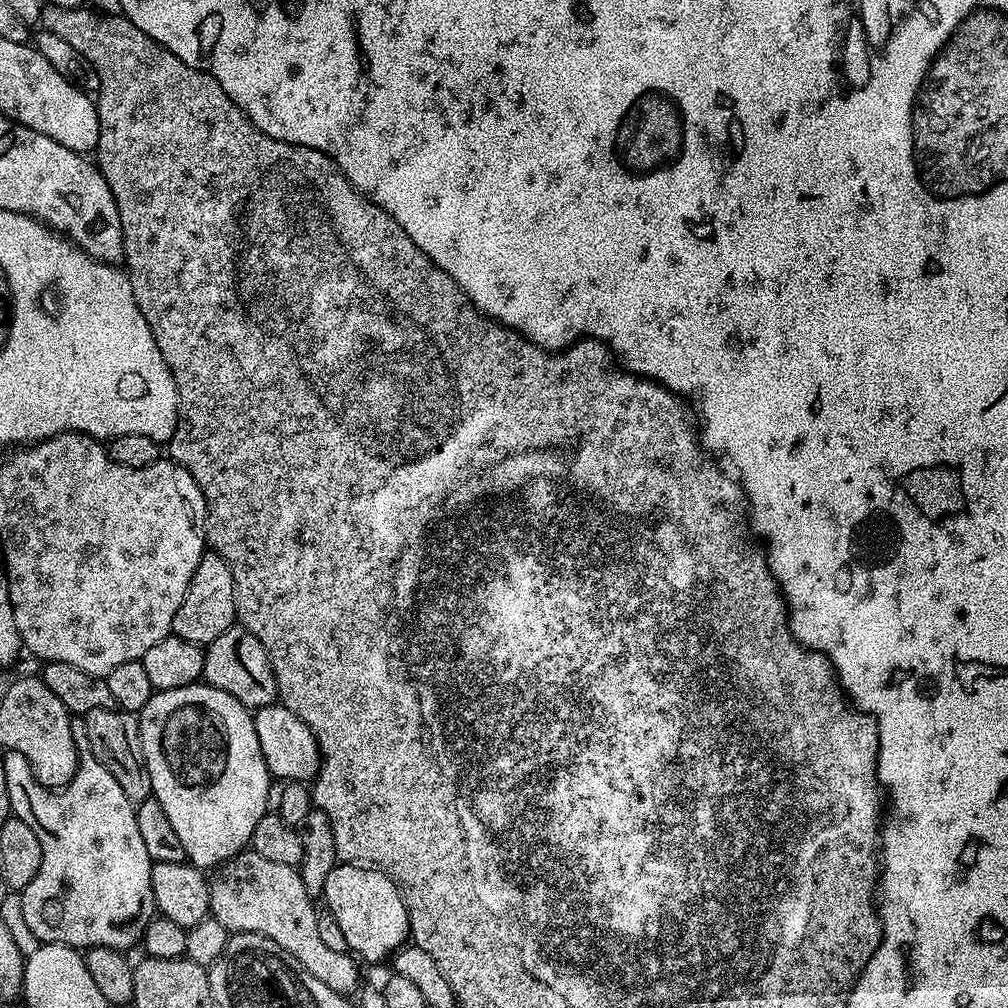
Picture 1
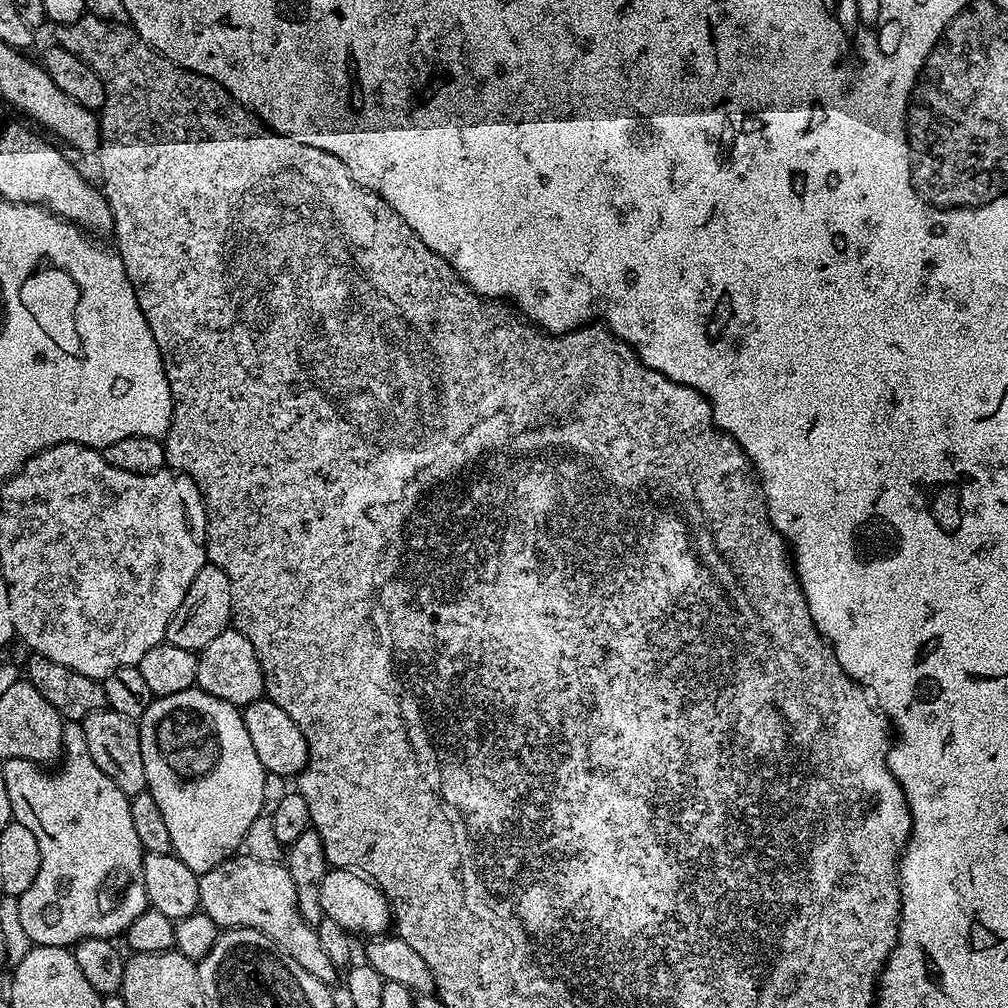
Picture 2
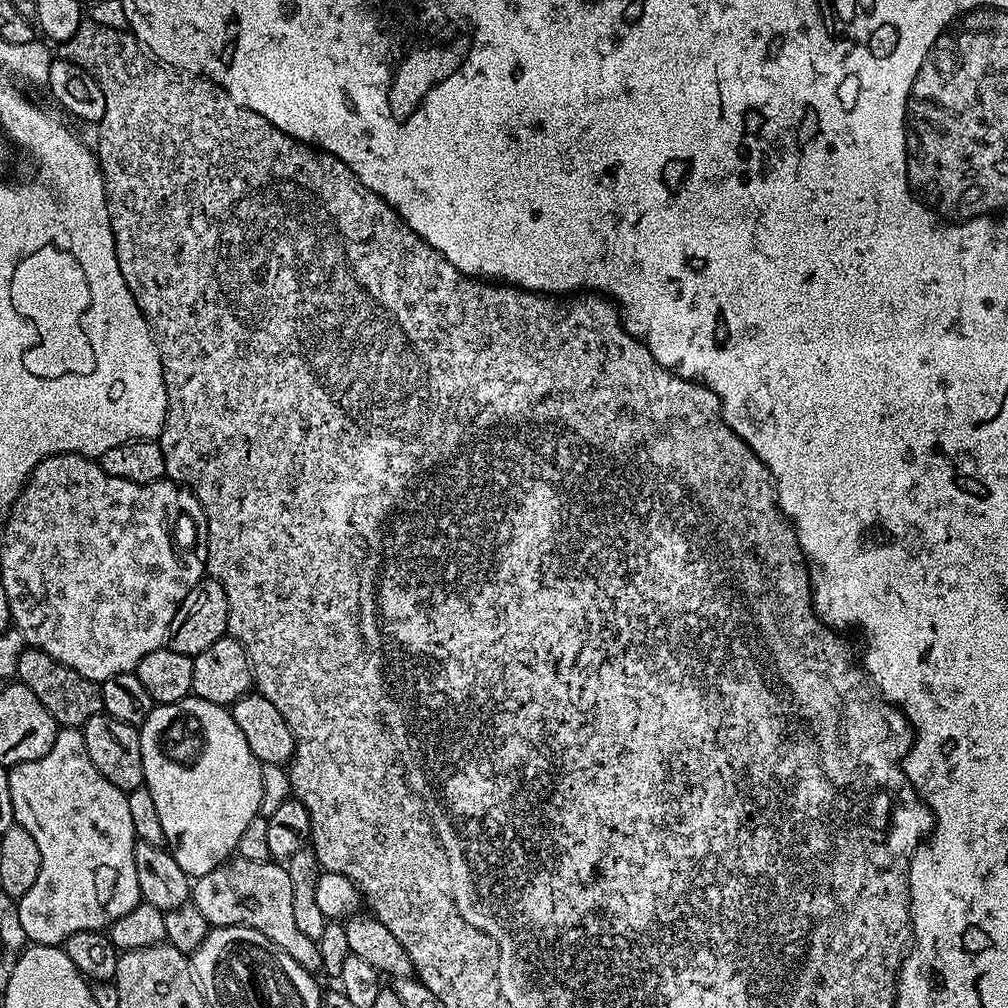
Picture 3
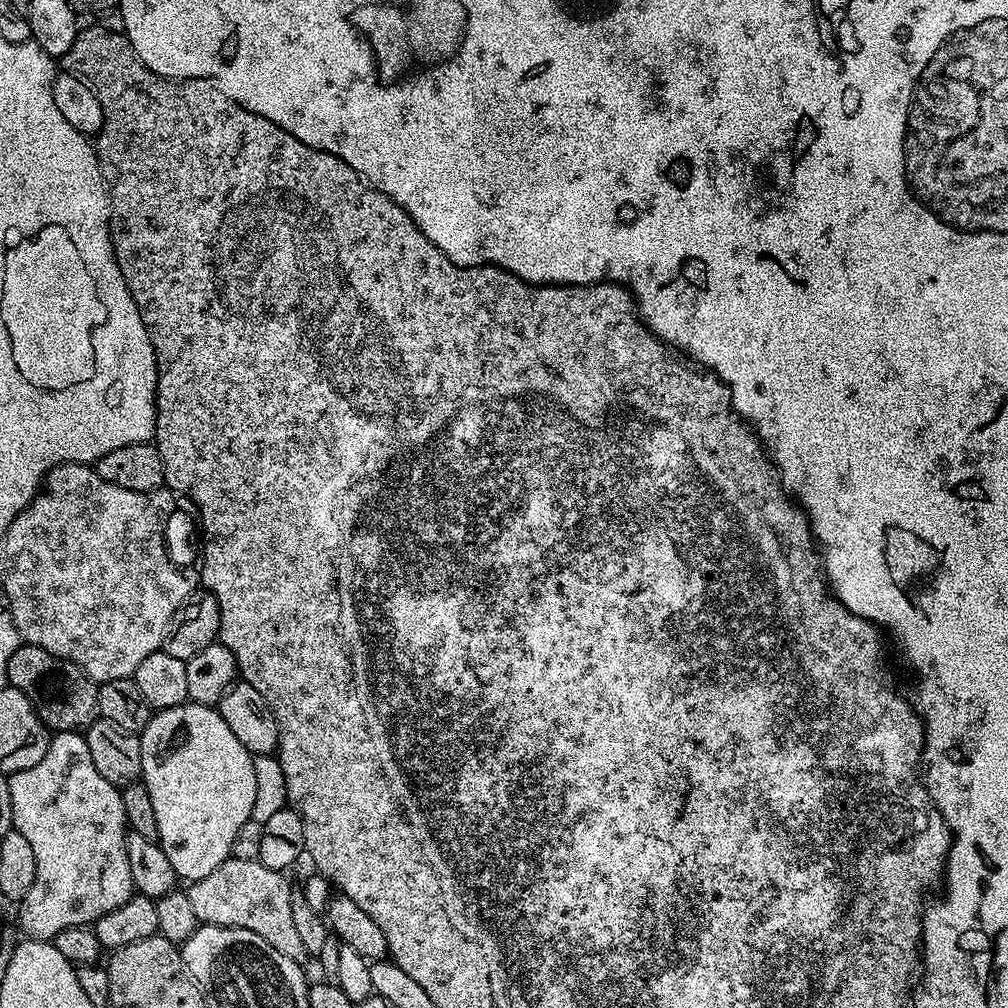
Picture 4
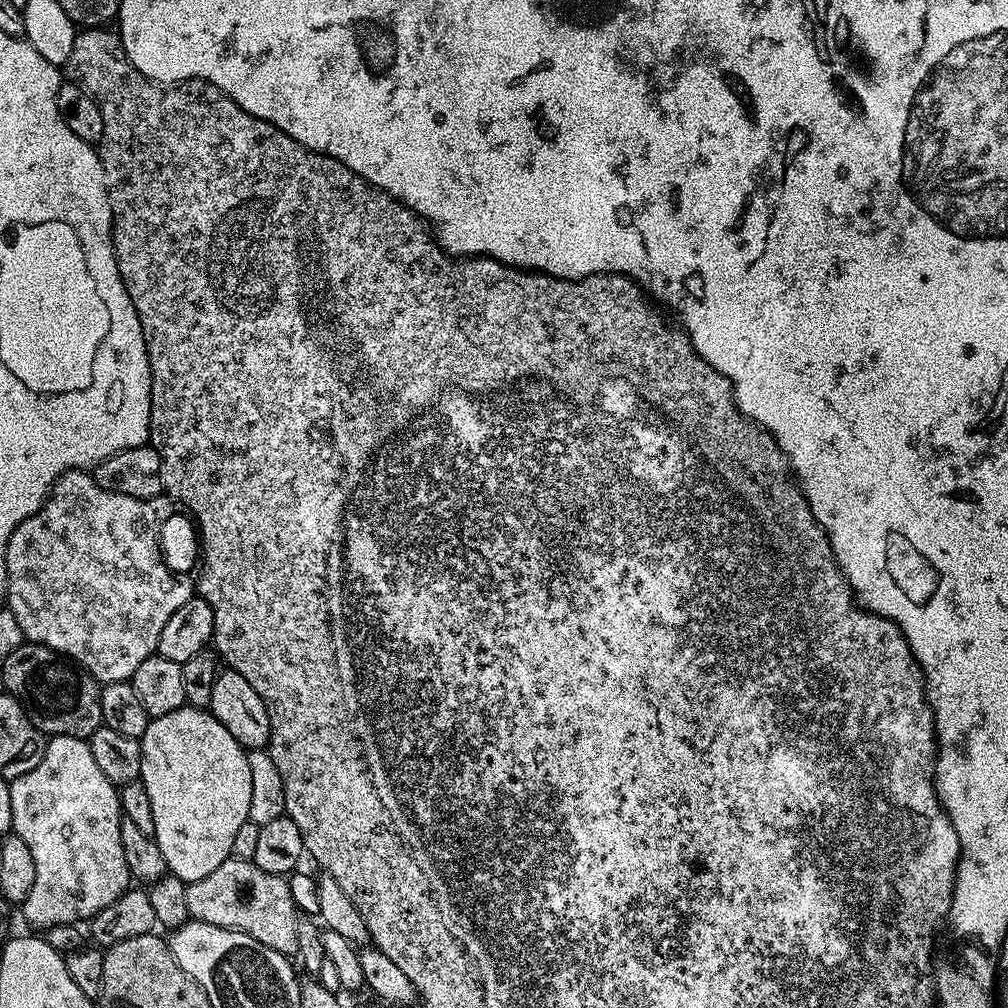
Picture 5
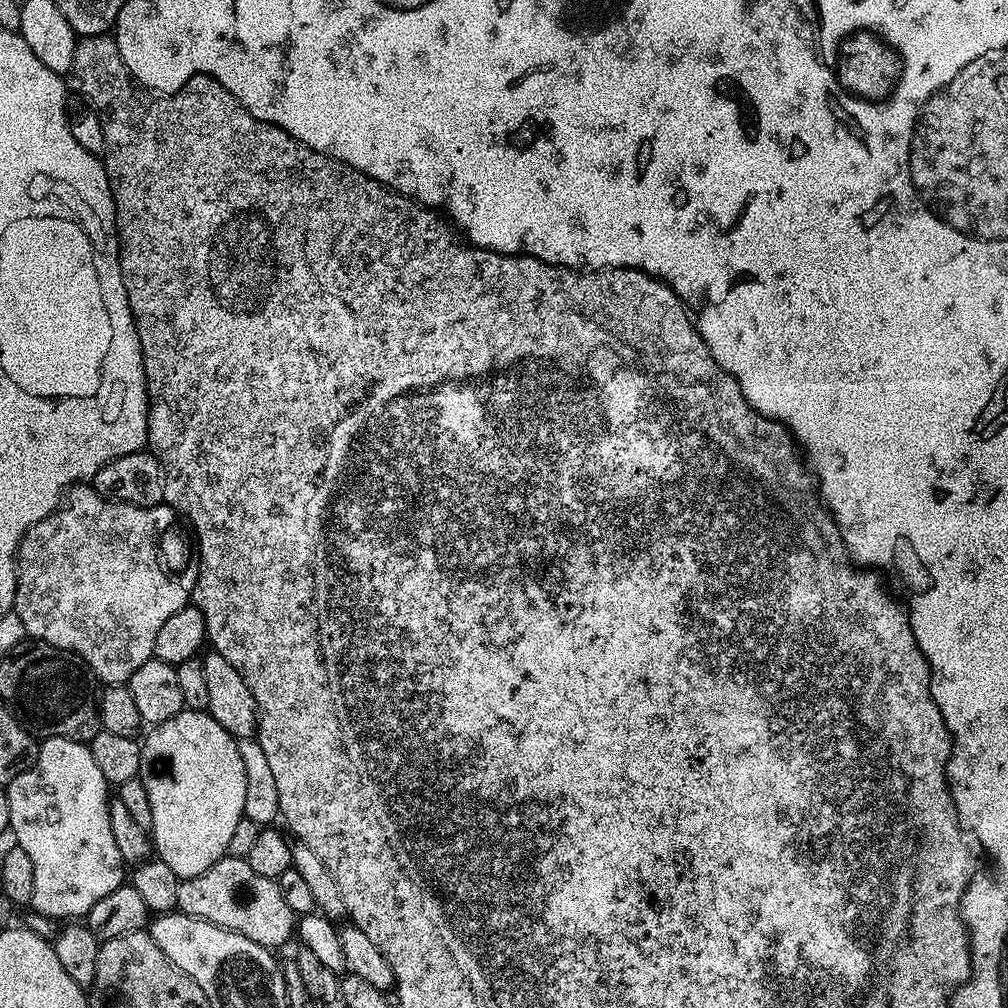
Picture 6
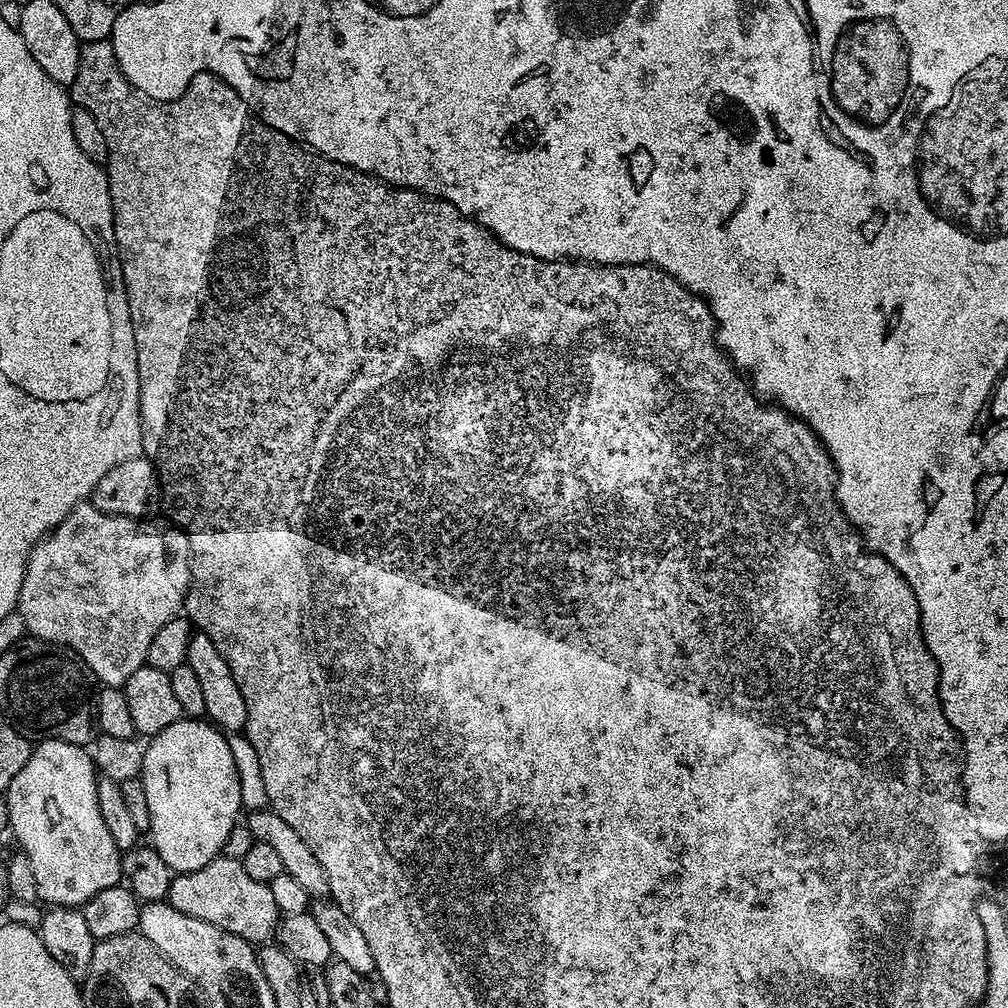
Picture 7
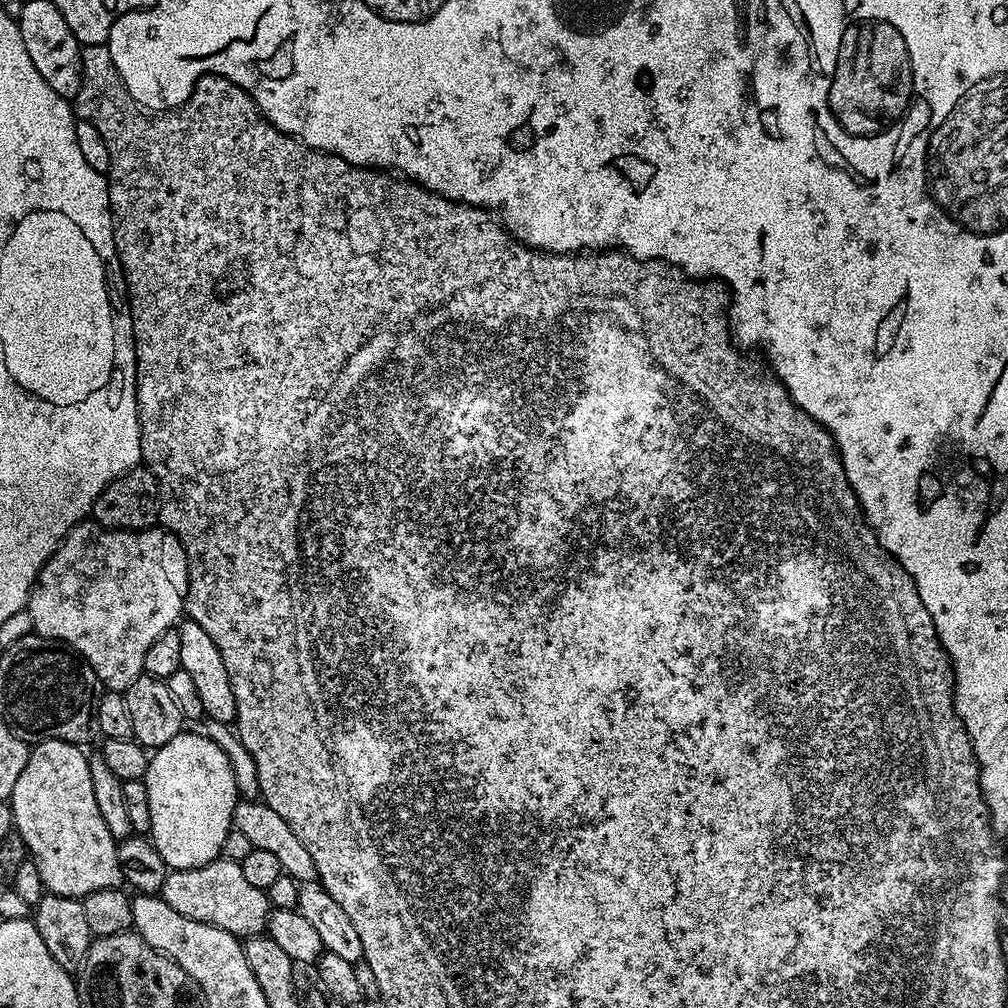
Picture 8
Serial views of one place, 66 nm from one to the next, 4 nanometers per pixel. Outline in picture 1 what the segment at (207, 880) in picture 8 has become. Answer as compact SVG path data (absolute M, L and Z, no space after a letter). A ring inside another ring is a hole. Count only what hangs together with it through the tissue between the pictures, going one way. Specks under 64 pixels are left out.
M245 850L238 853L234 859L219 865L215 869L214 875L208 886L212 907L210 916L223 928L227 928L229 933L257 932L278 942L278 946L282 946L282 950L286 950L286 954L294 957L306 971L314 974L314 978L318 978L318 982L330 986L330 990L334 990L339 996L351 997L361 987L359 968L361 965L348 952L338 953L330 950L318 935L318 908L312 905L315 904L313 897L308 895L299 871L293 865L270 862L266 858L262 858L262 854Z

